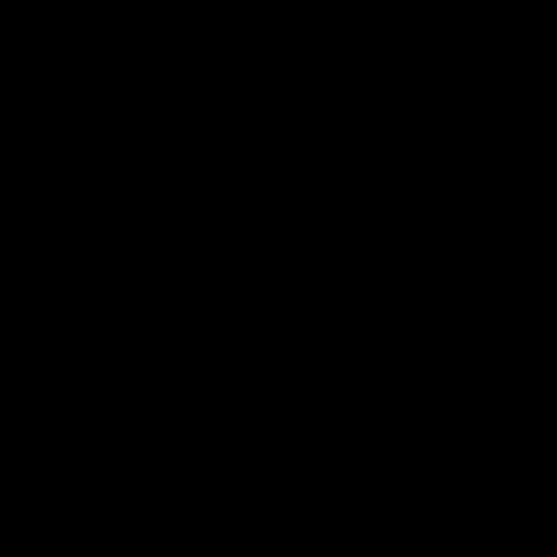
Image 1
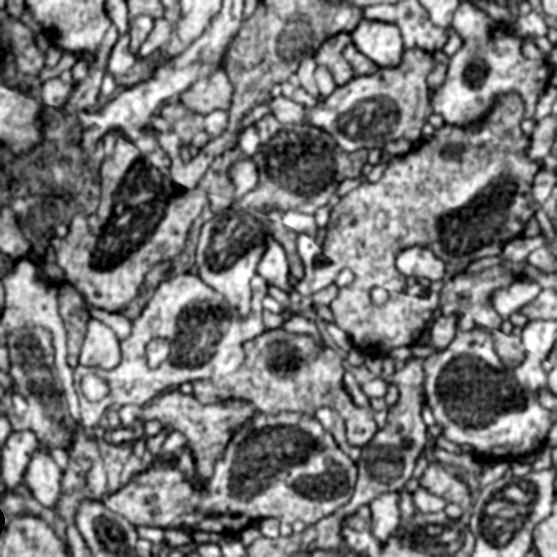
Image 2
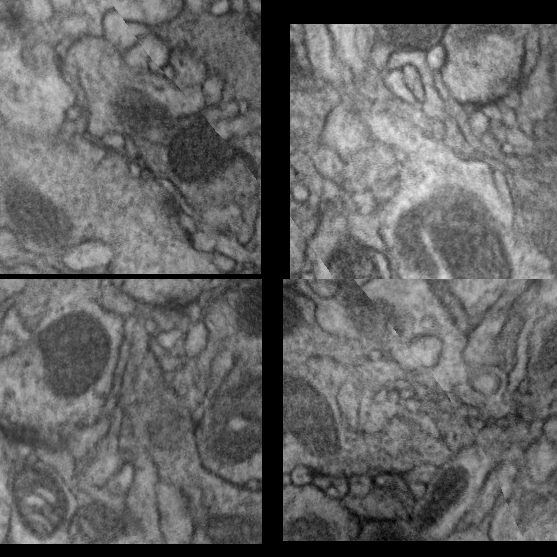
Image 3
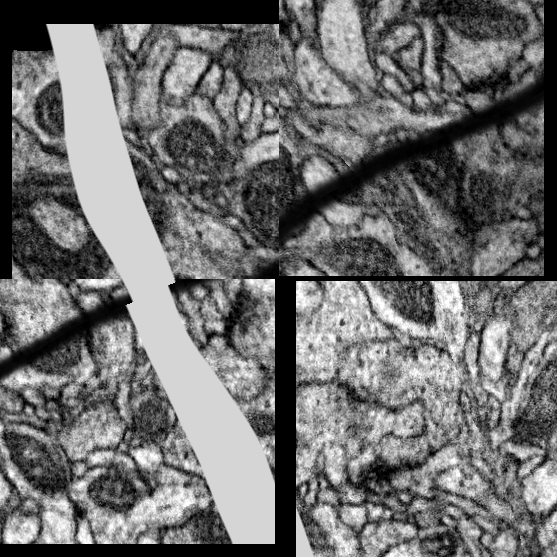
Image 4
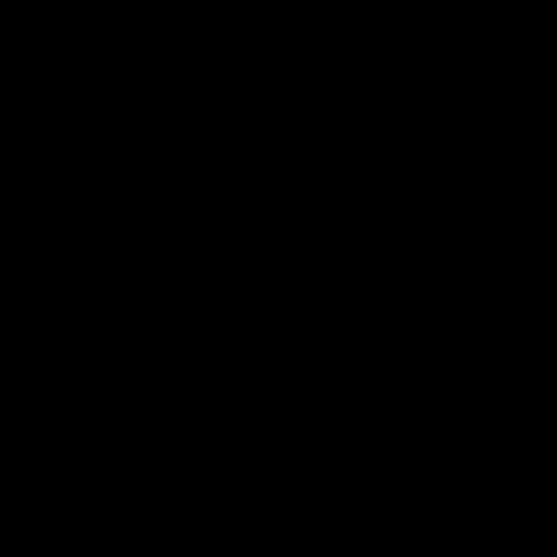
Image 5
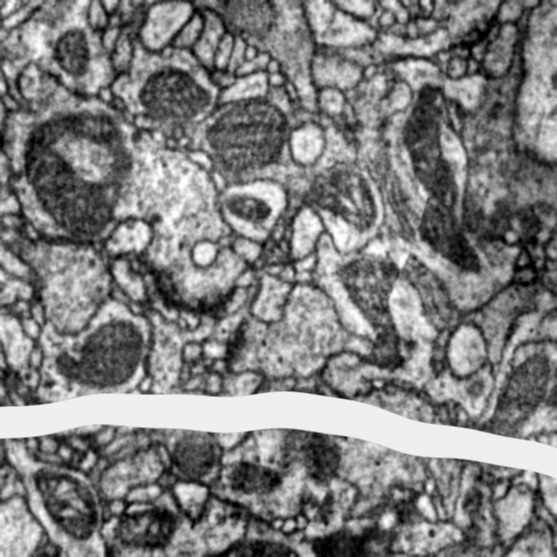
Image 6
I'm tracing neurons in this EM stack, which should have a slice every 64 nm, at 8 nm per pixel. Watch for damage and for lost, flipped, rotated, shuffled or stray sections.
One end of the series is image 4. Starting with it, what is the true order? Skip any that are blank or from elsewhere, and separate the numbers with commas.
4, 6, 2, 3

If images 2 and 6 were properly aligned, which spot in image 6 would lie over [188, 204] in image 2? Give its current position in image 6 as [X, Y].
[394, 161]

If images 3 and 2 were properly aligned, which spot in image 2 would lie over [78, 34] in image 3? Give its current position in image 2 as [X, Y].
[427, 47]

